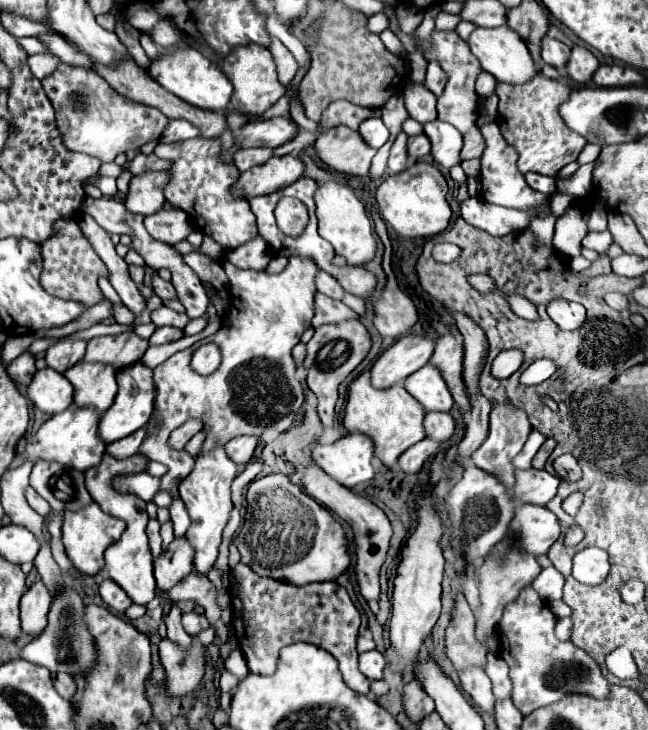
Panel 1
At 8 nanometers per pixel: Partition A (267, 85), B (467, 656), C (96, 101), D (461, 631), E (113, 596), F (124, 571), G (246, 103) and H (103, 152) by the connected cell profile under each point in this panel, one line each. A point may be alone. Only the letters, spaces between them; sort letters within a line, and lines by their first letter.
A G
B D
C H
E
F

